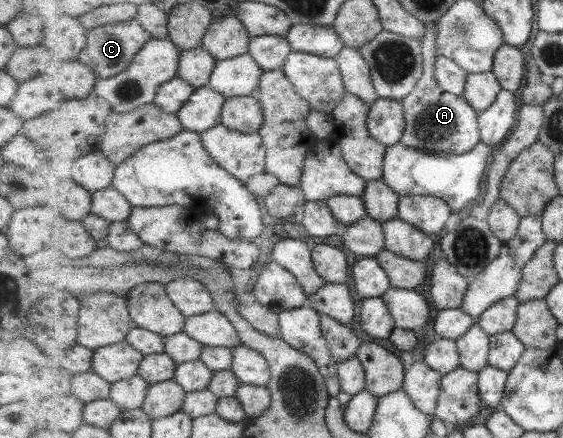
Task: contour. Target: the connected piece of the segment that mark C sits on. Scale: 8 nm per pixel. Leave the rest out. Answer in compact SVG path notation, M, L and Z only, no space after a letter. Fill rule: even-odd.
M136 19L88 29L88 43L81 51L78 60L93 68L98 79L116 77L131 66L136 54L151 38L152 34L147 32Z

